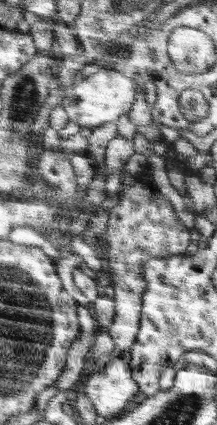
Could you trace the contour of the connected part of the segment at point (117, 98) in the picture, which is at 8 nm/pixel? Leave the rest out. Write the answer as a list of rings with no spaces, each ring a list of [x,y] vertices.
[[[100,69],[65,91],[63,109],[67,112],[69,120],[82,128],[93,129],[104,123],[114,124],[117,118],[130,112],[136,94],[136,84],[132,82],[132,78],[126,78],[119,71]]]

